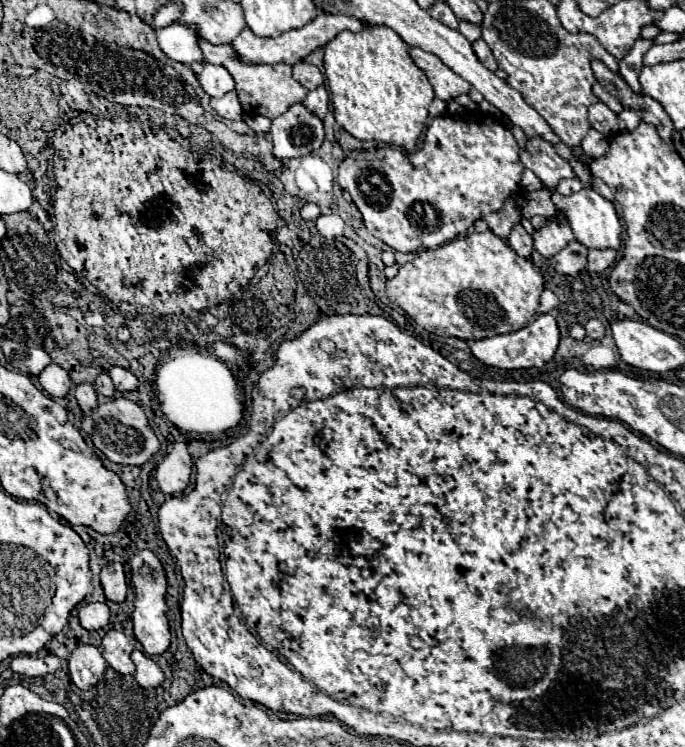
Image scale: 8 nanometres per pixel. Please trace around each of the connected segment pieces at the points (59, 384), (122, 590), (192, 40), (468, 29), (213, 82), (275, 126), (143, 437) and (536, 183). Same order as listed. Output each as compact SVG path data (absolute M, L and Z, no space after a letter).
M56 363L48 365L48 367L40 373L38 381L40 381L42 389L44 389L52 399L66 397L68 391L70 391L70 385L72 385L68 373L66 373L60 365L56 365Z
M122 563L104 565L100 579L102 579L102 589L104 589L104 595L108 601L122 603L126 599L128 585L126 585L126 575L124 575Z
M172 23L164 29L156 29L158 45L170 57L172 61L180 61L184 65L202 63L196 27L180 27L178 23Z
M462 21L460 23L460 27L458 27L458 31L472 43L472 41L476 41L482 33L480 33L480 27L478 25L474 25L474 23L468 23L468 21Z
M206 63L204 71L198 75L198 83L210 97L222 97L228 91L234 91L234 79L222 65Z
M292 105L284 115L272 121L270 137L276 159L294 159L310 155L322 145L324 127L304 105Z
M124 397L98 405L92 415L82 419L82 431L110 461L122 465L144 465L160 449L160 443L140 405Z
M526 169L522 174L521 187L527 192L532 192L541 189L542 182L532 171Z

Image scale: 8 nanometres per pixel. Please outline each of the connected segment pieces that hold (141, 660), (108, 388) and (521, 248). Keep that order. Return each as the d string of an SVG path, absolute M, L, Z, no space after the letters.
M132 651L132 661L136 665L136 681L140 683L140 687L144 689L154 689L164 681L164 673L162 669L142 651Z
M100 373L98 379L96 379L96 383L94 383L94 389L96 389L98 393L106 395L106 397L112 397L112 393L114 393L114 383L112 383L110 375L108 375L108 373Z
M520 223L512 229L508 241L510 241L510 247L512 247L520 257L530 259L530 255L532 255L532 251L534 251L534 245L532 245L530 235L524 231L524 227L522 227Z

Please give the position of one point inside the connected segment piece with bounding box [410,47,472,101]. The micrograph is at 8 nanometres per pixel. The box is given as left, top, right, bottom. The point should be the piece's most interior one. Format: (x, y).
(447, 85)

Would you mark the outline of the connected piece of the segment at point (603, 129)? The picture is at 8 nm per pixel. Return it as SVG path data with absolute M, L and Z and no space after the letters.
M602 101L592 105L588 109L588 119L592 123L592 127L600 133L604 133L606 137L614 137L618 135L618 119L616 119L616 113L612 113Z

